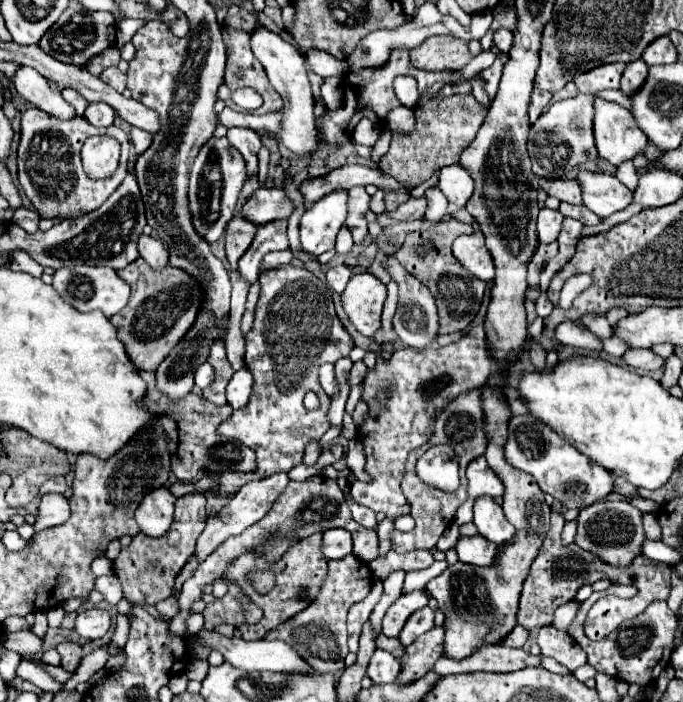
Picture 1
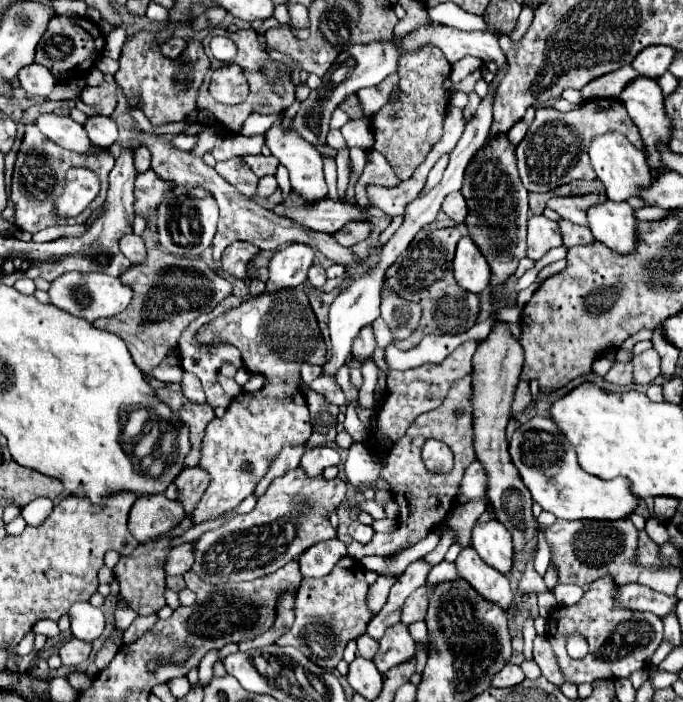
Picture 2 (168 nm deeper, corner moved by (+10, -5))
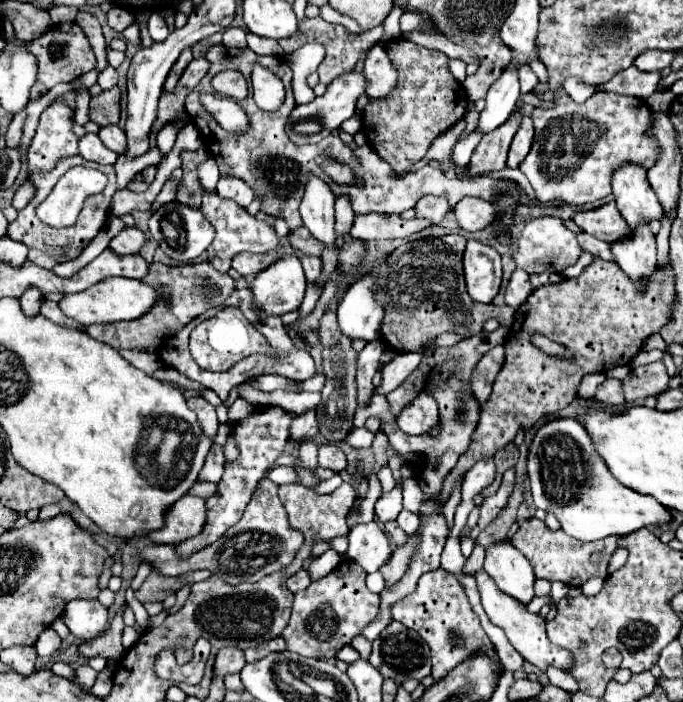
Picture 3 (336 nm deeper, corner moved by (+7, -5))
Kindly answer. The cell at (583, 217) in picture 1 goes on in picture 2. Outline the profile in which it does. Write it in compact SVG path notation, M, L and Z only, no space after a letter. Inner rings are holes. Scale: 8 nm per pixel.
M560 221L560 229L562 229L562 237L564 237L564 245L566 247L576 247L576 245L588 245L594 243L592 231L588 227L580 227L580 225L572 225L570 221Z

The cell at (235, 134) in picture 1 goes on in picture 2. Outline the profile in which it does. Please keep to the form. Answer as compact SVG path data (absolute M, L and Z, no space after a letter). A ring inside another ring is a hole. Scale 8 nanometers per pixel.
M232 157L228 161L220 161L220 163L216 163L214 169L230 185L234 185L242 195L252 197L256 193L258 177L252 173L252 169L248 169L248 165L244 165L244 161L240 161L240 157Z

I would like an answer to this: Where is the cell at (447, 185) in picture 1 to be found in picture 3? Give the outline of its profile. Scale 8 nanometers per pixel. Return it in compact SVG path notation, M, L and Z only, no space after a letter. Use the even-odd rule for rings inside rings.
M463 197L455 209L453 209L457 223L461 229L465 231L479 231L485 229L487 225L493 223L495 219L495 209L493 205L489 205L483 199L475 199L475 197Z

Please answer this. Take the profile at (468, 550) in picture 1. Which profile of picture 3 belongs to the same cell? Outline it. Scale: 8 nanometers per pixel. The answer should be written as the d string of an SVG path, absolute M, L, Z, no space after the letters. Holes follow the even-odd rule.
M477 571L475 579L477 579L477 587L479 587L479 593L481 593L481 603L483 603L483 609L489 617L489 621L505 631L509 643L521 653L521 657L525 661L533 663L541 671L545 671L549 665L555 665L559 669L569 669L571 667L571 663L573 663L571 653L567 653L565 649L555 647L555 645L549 643L549 639L545 635L545 621L543 621L541 615L529 613L525 609L525 605L519 605L519 601L515 601L515 597L507 597L507 593L503 593L495 585L495 581L491 581L491 577L487 577L485 571Z

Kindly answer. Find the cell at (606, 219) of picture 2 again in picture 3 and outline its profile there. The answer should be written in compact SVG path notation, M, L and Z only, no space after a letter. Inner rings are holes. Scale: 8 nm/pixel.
M637 225L631 231L631 237L623 241L613 241L611 251L619 267L633 279L639 281L655 271L657 265L657 249L655 235L647 225Z

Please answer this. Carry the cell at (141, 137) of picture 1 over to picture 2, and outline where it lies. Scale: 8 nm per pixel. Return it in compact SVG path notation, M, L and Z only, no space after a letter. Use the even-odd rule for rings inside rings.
M146 145L136 149L136 169L138 173L144 173L150 169L150 149Z

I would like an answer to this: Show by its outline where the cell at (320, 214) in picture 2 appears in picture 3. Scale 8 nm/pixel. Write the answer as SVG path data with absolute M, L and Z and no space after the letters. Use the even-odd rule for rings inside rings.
M365 213L355 215L349 237L353 239L395 239L395 237L409 237L425 227L429 227L431 221L423 219L411 219L403 221L399 215L383 215L383 213Z

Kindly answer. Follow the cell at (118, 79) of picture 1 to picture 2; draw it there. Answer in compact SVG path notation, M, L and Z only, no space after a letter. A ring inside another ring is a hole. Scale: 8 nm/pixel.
M104 81L98 87L86 87L82 97L80 97L88 107L94 109L94 115L110 117L116 109L118 97L116 97L116 83L114 81Z

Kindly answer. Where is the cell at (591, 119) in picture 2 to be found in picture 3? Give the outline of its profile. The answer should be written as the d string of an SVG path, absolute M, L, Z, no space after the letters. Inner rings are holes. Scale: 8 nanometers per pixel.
M597 91L583 105L577 105L569 95L563 95L555 99L553 109L537 107L533 111L533 123L535 123L535 141L531 145L531 153L519 165L519 171L529 179L541 203L549 203L553 199L563 199L573 205L597 201L611 193L611 173L617 165L625 161L635 161L649 169L659 153L655 141L645 135L647 127L651 125L651 109L645 101L639 101L637 97Z

